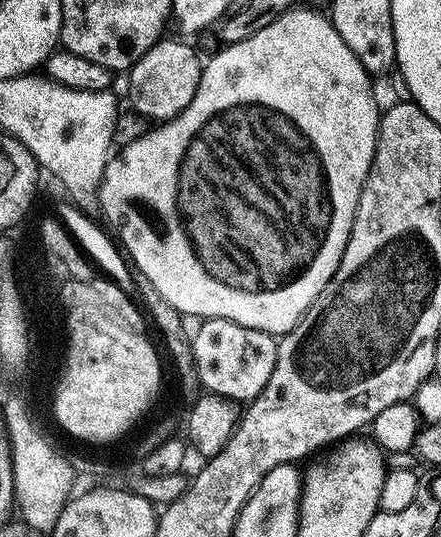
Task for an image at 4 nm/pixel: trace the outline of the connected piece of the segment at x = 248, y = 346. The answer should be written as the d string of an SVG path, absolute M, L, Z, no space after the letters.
M211 317L200 322L201 325L191 337L193 363L200 384L210 394L227 397L234 403L252 403L267 387L271 371L277 362L277 341L263 331L243 327L234 321Z

